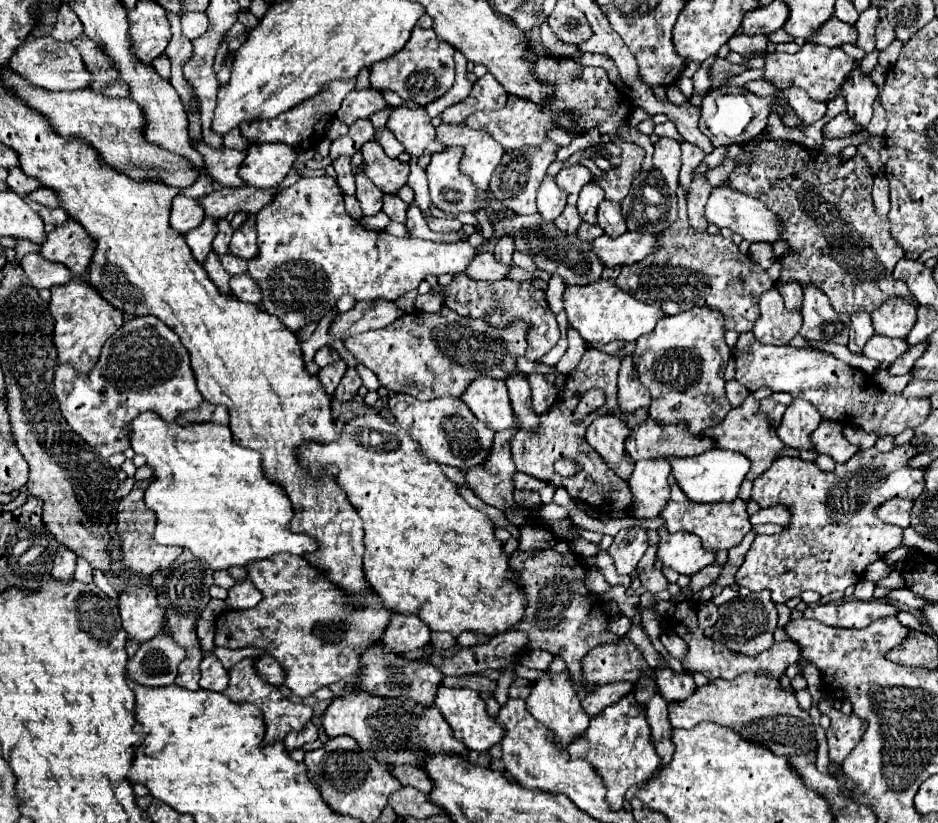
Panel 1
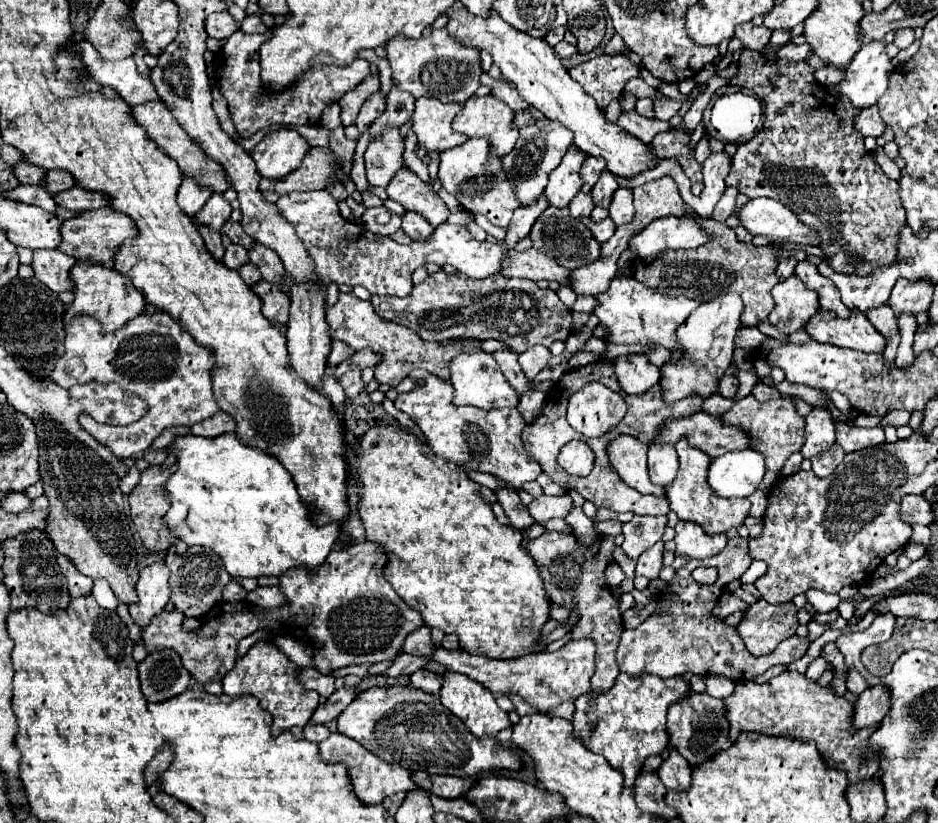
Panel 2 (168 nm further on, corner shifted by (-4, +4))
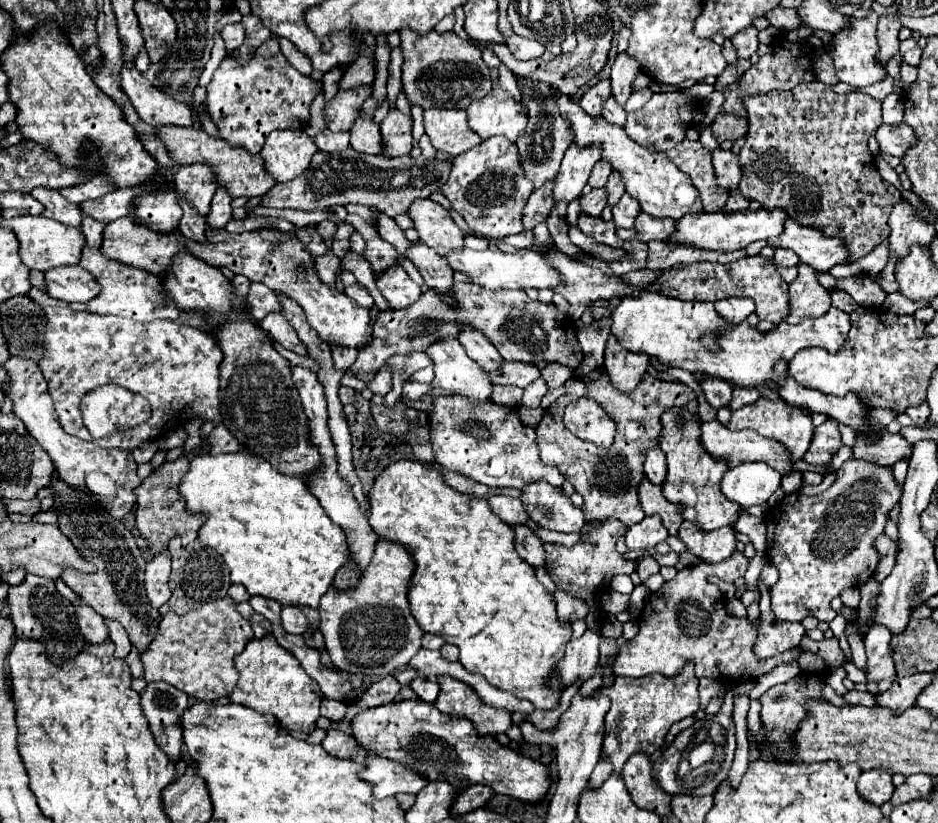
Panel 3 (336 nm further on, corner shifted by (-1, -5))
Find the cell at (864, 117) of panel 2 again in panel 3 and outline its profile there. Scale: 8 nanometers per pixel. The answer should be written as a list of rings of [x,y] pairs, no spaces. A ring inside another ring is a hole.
[[[899,123],[899,125],[881,125],[875,133],[879,147],[883,153],[895,155],[899,159],[905,157],[905,153],[917,143],[915,131],[909,129],[907,123]]]

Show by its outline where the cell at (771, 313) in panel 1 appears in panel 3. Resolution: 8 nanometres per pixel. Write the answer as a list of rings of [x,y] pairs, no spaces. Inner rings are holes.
[[[799,263],[799,275],[789,285],[791,313],[785,321],[801,323],[801,319],[817,319],[831,307],[831,293],[819,283],[817,271],[805,263]]]

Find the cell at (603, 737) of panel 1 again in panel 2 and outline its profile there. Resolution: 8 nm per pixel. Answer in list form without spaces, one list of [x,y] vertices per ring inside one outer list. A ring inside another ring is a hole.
[[[620,674],[616,684],[606,694],[588,694],[576,700],[576,712],[572,716],[574,736],[582,740],[586,748],[596,754],[602,754],[608,764],[622,772],[624,786],[630,788],[642,770],[648,756],[662,754],[668,746],[668,728],[666,728],[666,710],[672,700],[678,700],[688,692],[690,684],[680,676],[676,678],[656,678],[656,676],[640,676],[630,678],[628,674]]]

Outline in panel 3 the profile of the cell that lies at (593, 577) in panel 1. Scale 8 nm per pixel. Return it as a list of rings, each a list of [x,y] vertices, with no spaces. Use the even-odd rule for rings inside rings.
[[[617,575],[617,577],[613,577],[611,587],[615,591],[619,591],[619,593],[631,593],[635,589],[635,585],[633,585],[633,581],[631,581],[629,575]]]

